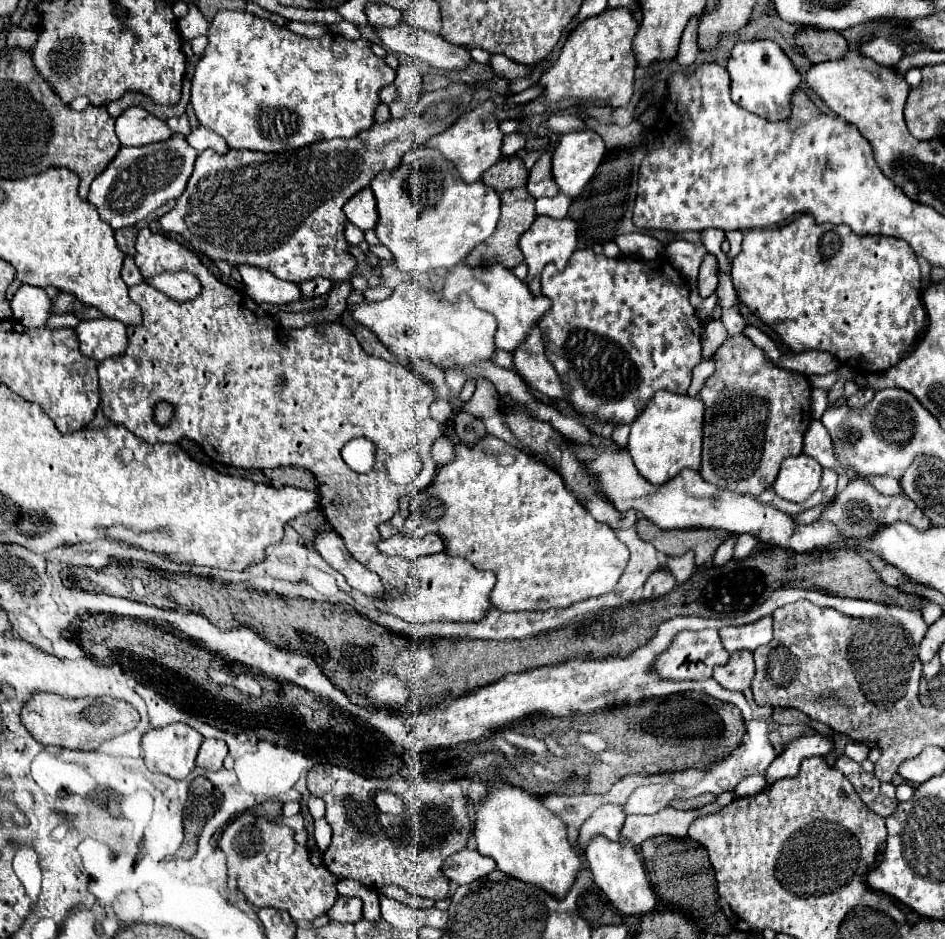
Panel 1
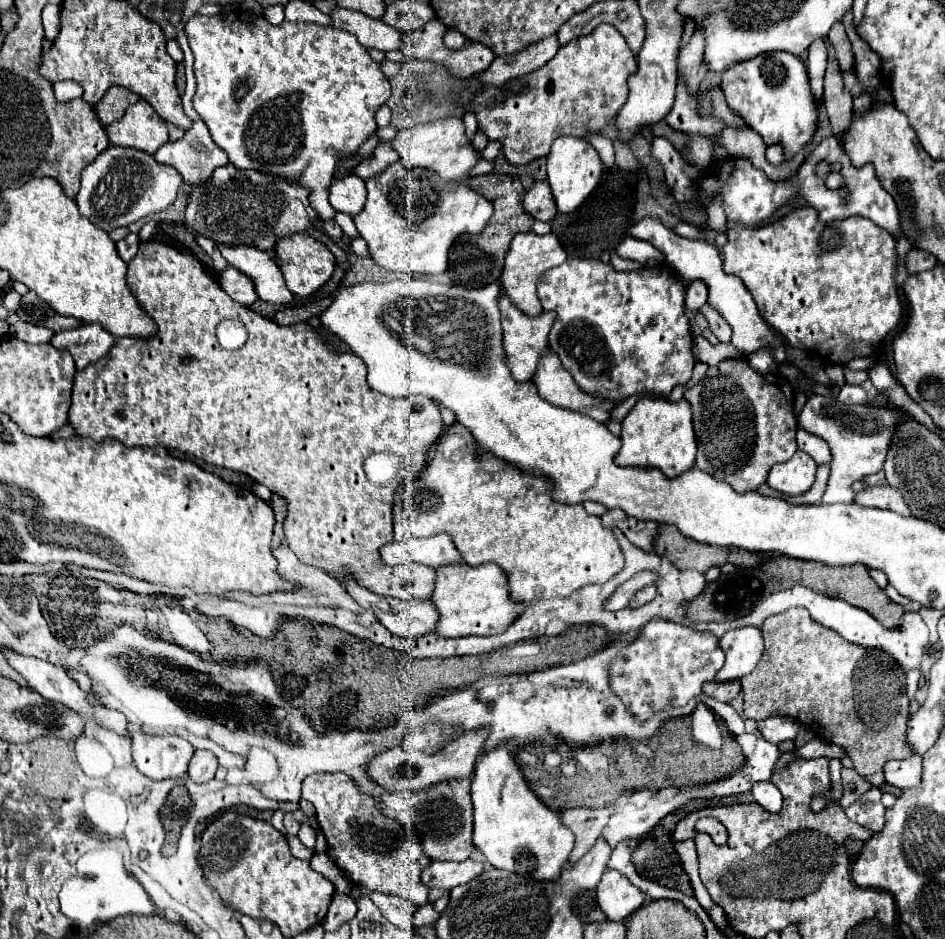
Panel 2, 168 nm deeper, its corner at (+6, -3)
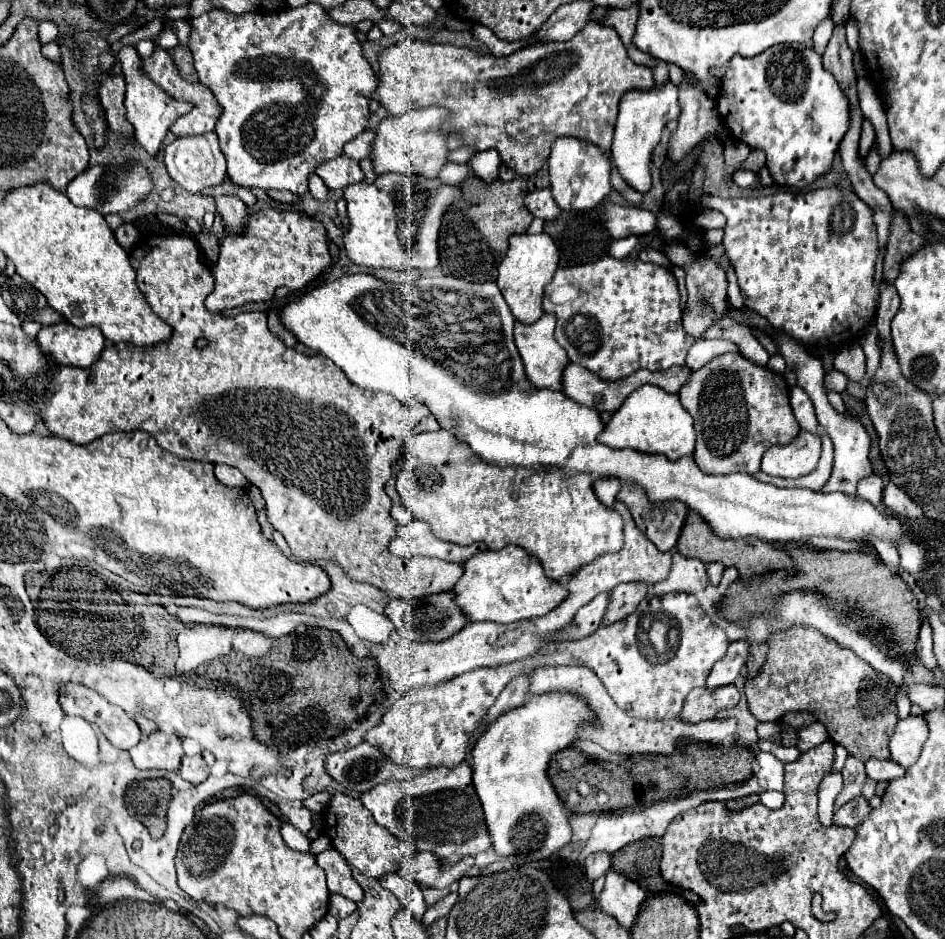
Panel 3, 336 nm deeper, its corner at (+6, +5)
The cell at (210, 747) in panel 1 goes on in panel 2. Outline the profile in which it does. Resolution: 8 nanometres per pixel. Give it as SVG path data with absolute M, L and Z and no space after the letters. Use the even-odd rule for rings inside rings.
M197 750L189 762L187 776L195 784L205 784L215 776L215 770L217 770L217 758L207 750Z

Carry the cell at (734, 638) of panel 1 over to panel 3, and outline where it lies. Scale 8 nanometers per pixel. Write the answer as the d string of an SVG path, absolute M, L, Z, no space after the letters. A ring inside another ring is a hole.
M747 640L729 642L727 654L713 666L713 670L707 678L707 688L731 684L741 674L741 668L747 664L747 658L749 658L749 642Z

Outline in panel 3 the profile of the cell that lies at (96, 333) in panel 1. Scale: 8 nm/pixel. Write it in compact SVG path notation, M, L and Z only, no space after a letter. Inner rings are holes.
M59 322L49 328L41 328L37 334L41 352L51 354L59 364L87 368L105 348L105 336L99 328L75 328L69 322Z

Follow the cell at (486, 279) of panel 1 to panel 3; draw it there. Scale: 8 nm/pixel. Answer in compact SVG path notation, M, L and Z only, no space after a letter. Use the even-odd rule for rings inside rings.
M543 314L533 324L515 322L515 346L521 354L525 374L533 386L561 390L561 372L569 364L569 358L567 358L565 350L555 342L553 330L555 330L555 316L553 314Z

